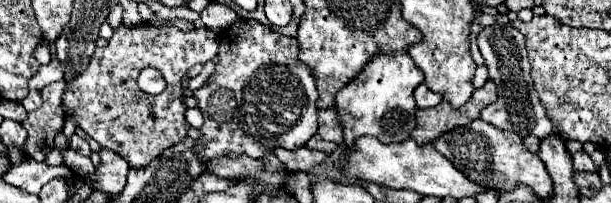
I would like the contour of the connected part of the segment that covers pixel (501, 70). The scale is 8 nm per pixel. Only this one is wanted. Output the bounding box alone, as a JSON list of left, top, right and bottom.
[479,24,553,138]

